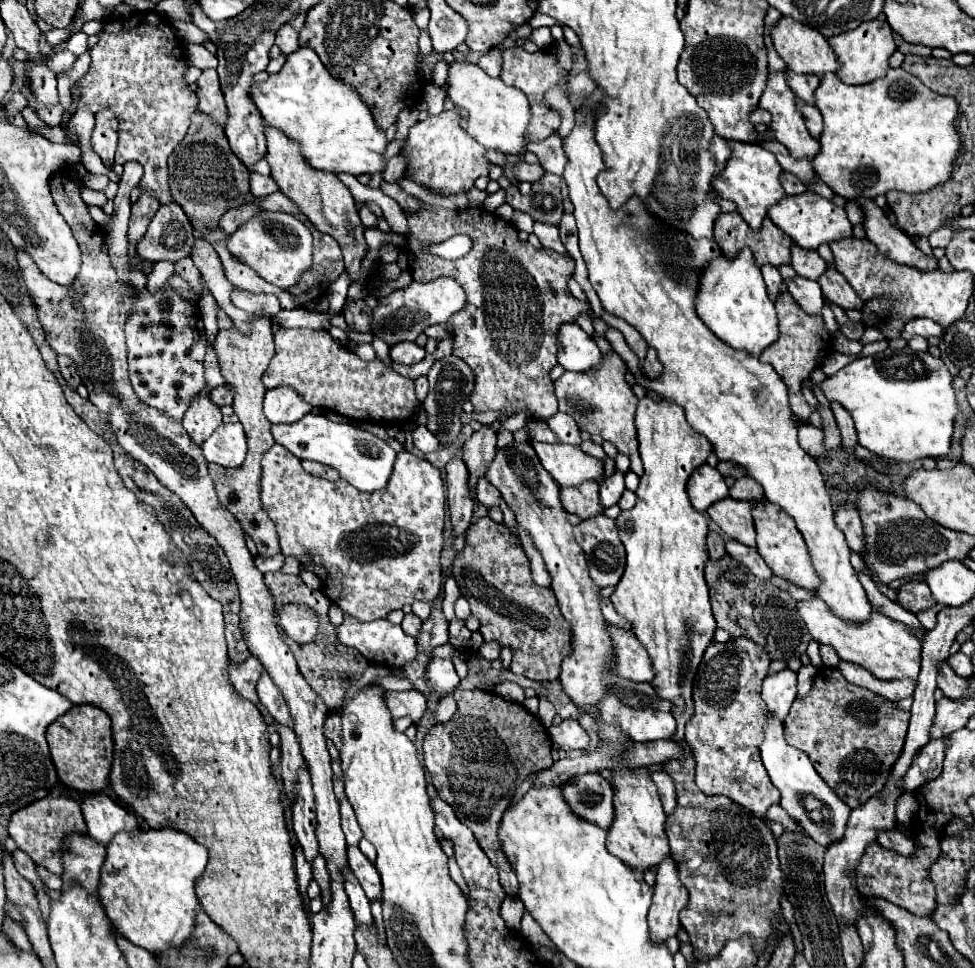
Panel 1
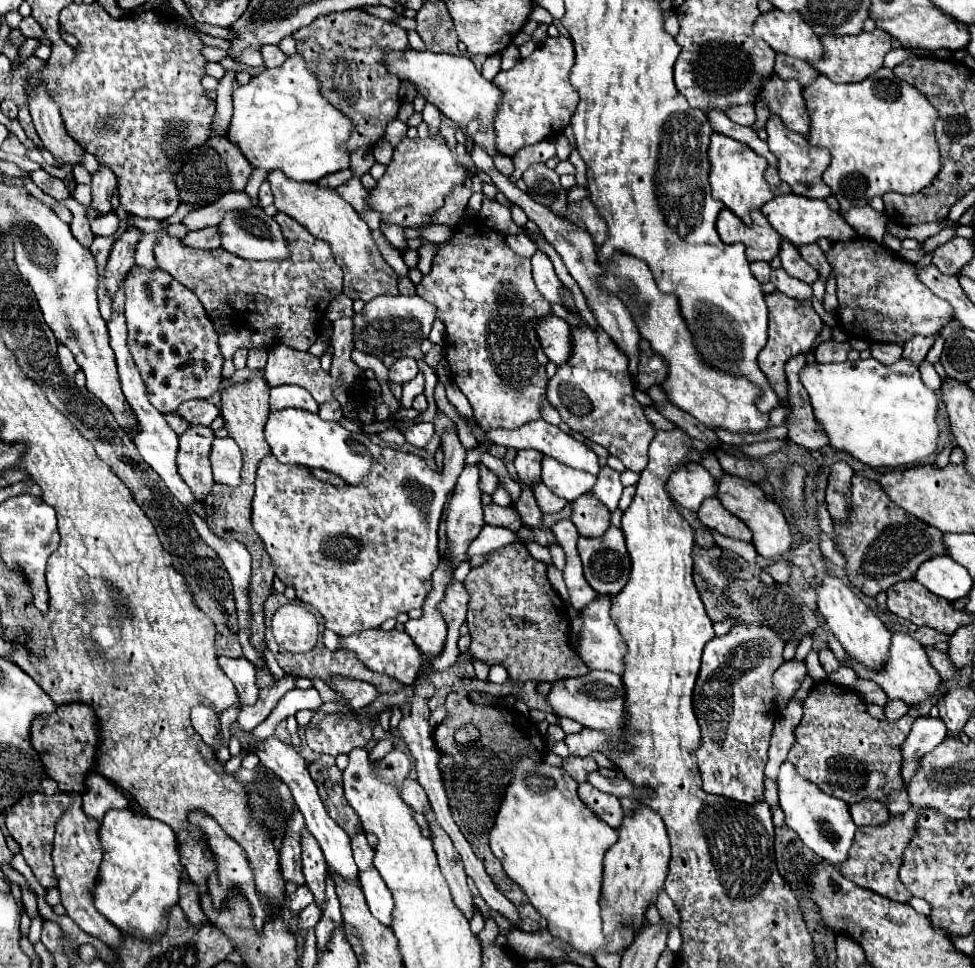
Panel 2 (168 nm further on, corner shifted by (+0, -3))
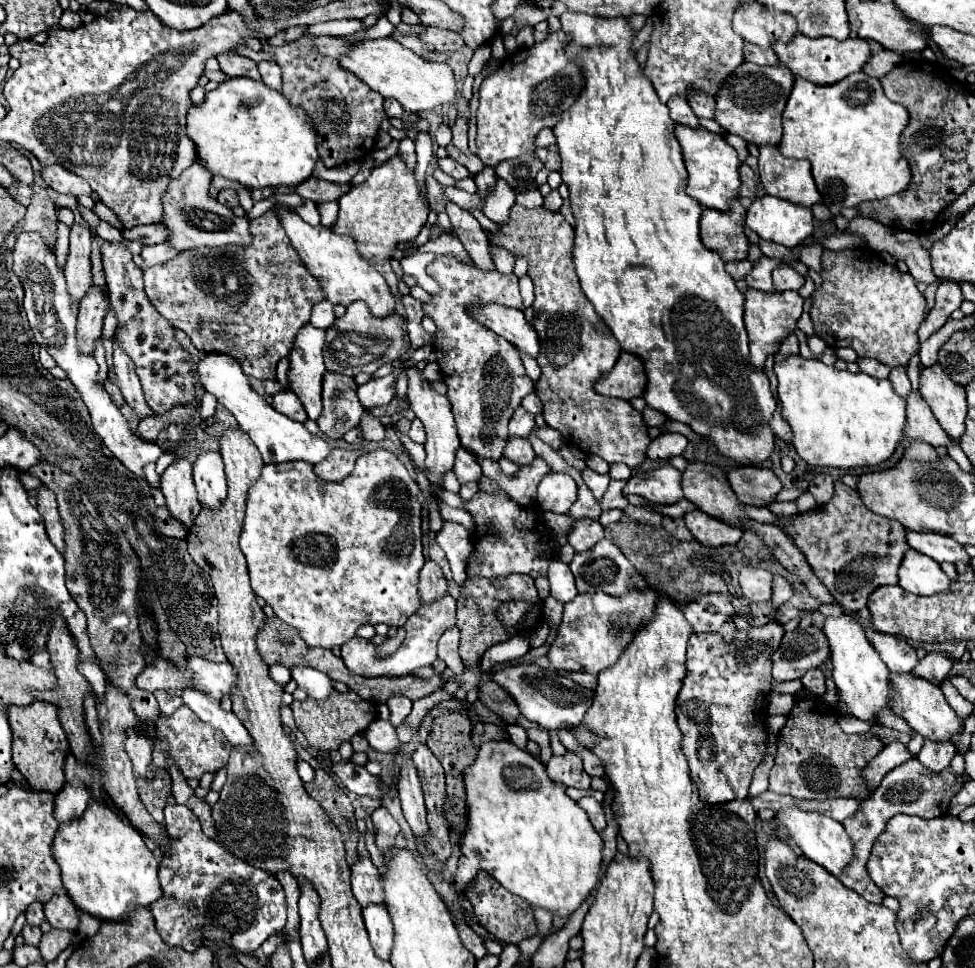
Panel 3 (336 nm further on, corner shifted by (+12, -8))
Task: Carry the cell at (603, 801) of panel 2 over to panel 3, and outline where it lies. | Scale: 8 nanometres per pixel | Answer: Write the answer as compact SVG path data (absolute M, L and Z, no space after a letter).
M580 798L578 804L588 812L588 818L594 826L596 832L602 832L606 828L606 820L604 820L604 810L602 810L602 804L596 802L594 798Z

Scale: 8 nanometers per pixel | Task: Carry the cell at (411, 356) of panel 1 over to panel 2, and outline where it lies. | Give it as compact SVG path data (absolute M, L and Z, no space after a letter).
M400 357L392 367L390 367L390 379L396 383L406 383L418 375L418 363L412 357Z

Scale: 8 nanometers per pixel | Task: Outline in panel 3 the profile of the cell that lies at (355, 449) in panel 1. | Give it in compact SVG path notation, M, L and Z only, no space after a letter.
M206 354L198 362L198 378L206 392L210 392L226 410L230 410L238 422L238 426L250 436L250 440L260 450L266 464L280 464L290 460L304 460L310 464L318 464L330 452L330 446L324 438L312 436L304 424L286 418L276 412L252 386L248 376L242 372L238 360L226 354Z

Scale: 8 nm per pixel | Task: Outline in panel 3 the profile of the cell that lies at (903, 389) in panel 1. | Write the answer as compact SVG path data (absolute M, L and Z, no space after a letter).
M788 356L786 360L776 362L774 364L774 374L778 378L778 398L780 398L780 404L782 404L782 418L788 422L788 426L792 430L792 446L796 448L798 456L812 466L830 466L830 468L844 468L844 470L846 468L858 468L858 466L876 466L876 464L886 462L894 454L898 442L904 438L902 430L904 430L904 424L906 424L906 400L900 398L892 390L890 380L876 380L876 378L864 374L864 372L852 374L848 370L838 370L834 366L826 366L820 360L804 360L802 356Z

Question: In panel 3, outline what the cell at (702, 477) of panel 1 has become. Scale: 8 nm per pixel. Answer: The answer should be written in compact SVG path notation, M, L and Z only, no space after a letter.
M662 464L656 470L634 474L628 480L624 494L638 494L654 504L672 504L684 498L680 476L682 474L676 468L672 468L670 464Z

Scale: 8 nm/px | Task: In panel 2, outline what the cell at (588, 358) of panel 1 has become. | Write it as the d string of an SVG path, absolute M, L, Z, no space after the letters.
M550 315L550 319L542 319L542 323L538 323L538 337L542 339L542 349L552 363L568 363L574 351L574 343L570 325L564 319L556 315Z

